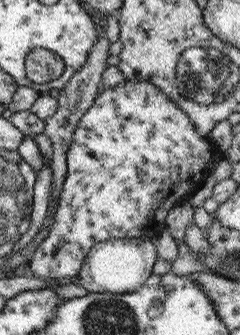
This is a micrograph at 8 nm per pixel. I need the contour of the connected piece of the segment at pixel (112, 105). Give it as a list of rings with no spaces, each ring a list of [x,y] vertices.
[[[127,80],[110,89],[106,88],[96,95],[93,105],[80,117],[78,126],[72,135],[72,142],[67,150],[67,173],[60,189],[60,198],[53,223],[50,225],[48,236],[36,247],[29,261],[29,274],[38,282],[43,279],[57,279],[65,282],[75,279],[85,261],[89,250],[96,244],[111,238],[146,238],[150,239],[156,232],[166,227],[165,218],[171,209],[179,205],[183,200],[189,199],[189,195],[204,181],[209,173],[214,172],[218,162],[224,158],[224,153],[215,148],[209,139],[209,135],[202,136],[190,120],[190,117],[159,87],[147,81],[129,83]]]

